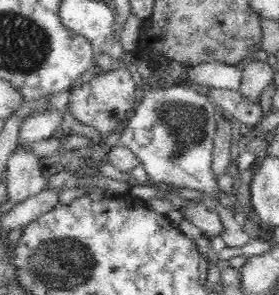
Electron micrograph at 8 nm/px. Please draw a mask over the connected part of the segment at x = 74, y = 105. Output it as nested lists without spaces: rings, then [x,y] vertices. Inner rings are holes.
[[[125,67],[96,76],[90,83],[80,85],[74,82],[67,96],[67,110],[84,125],[99,130],[103,136],[114,135],[128,126],[128,122],[139,106],[139,88],[132,78],[132,72]]]

